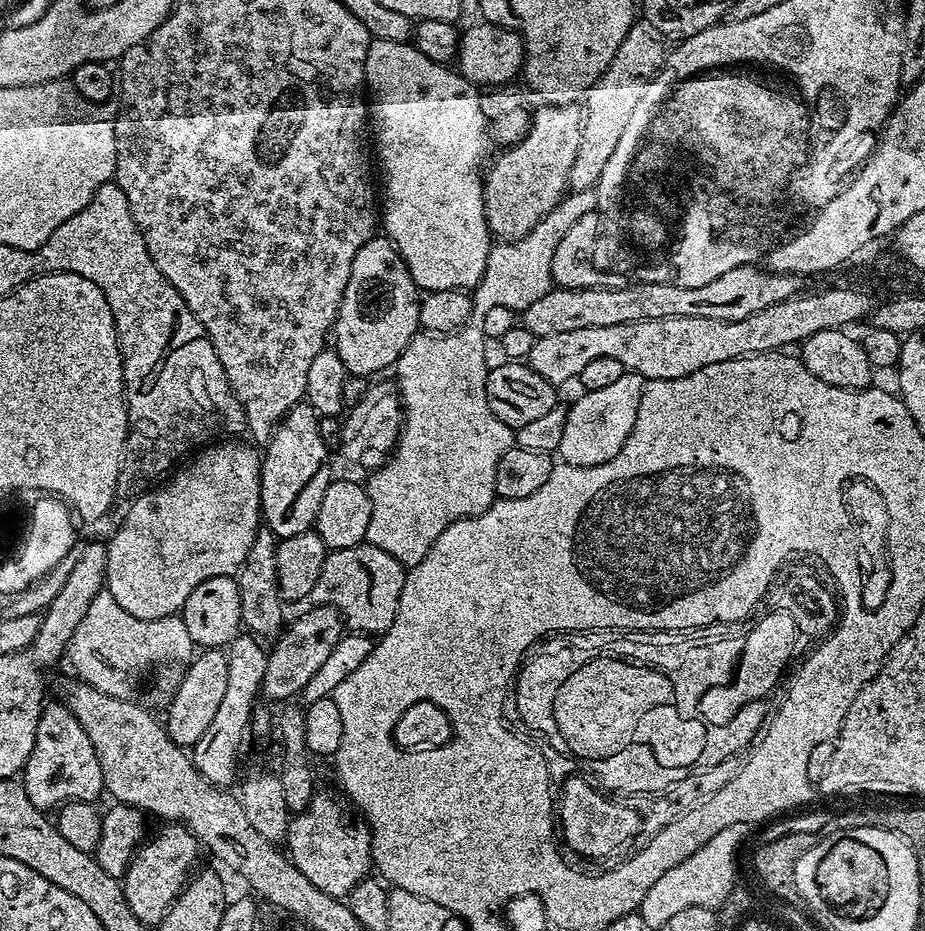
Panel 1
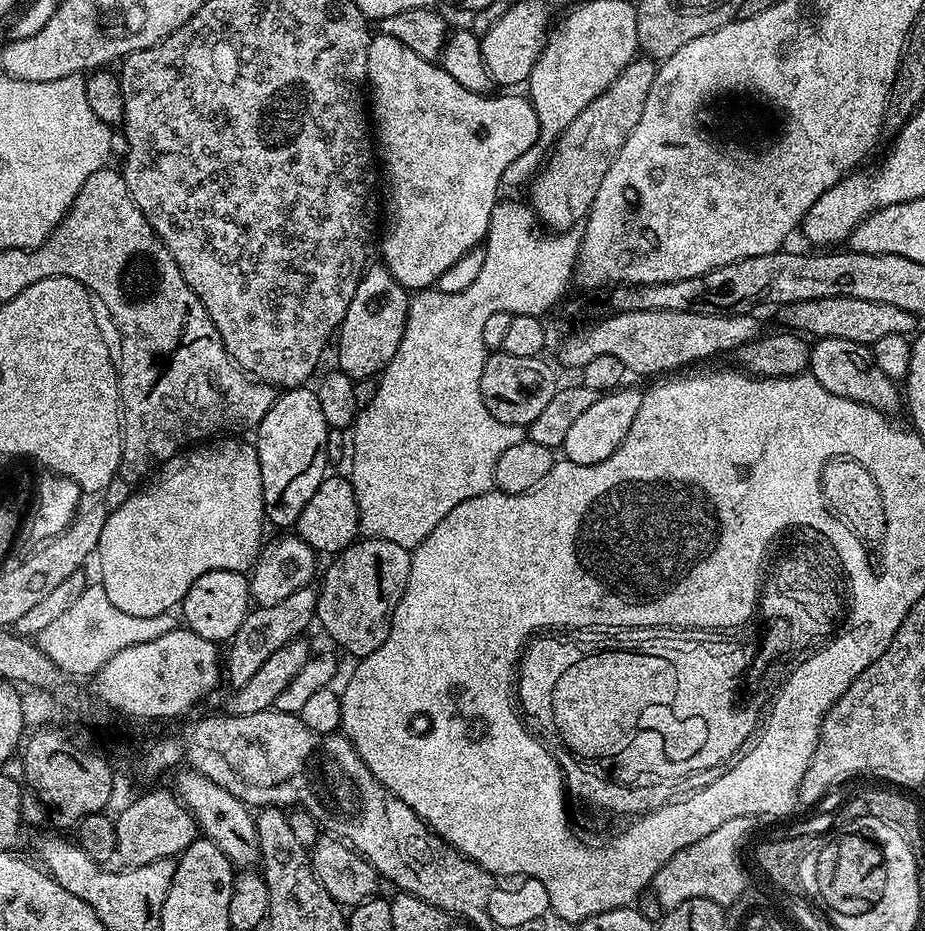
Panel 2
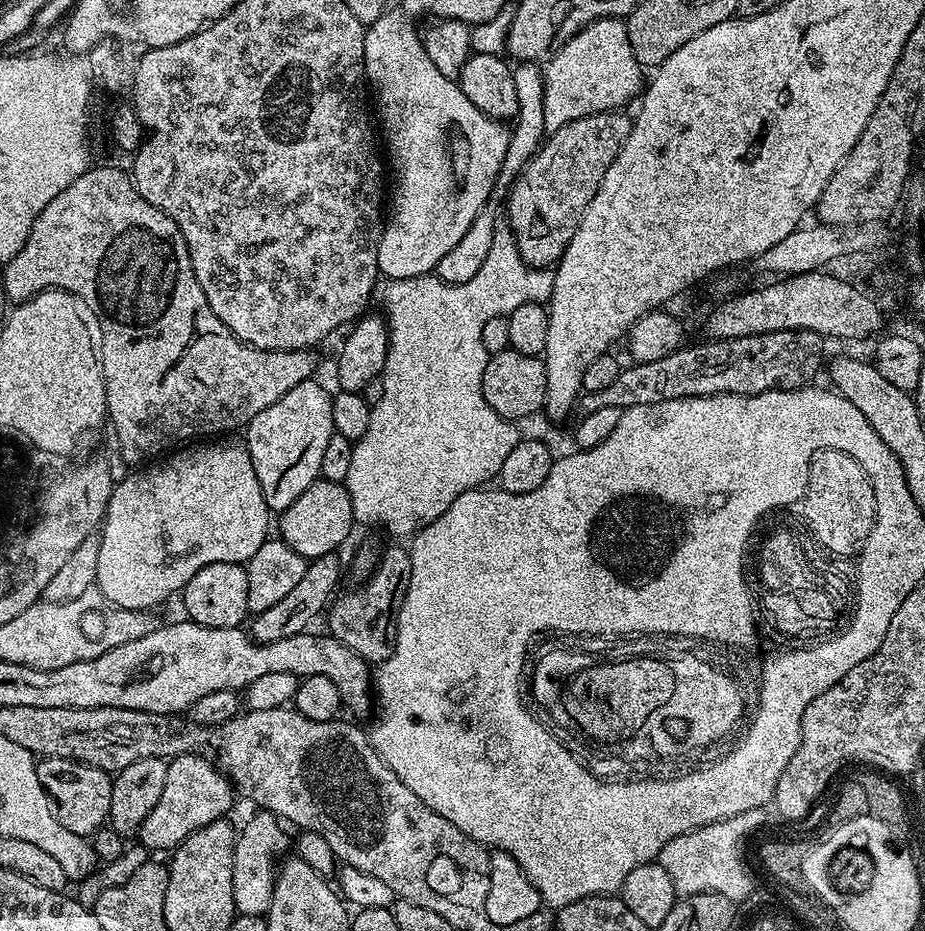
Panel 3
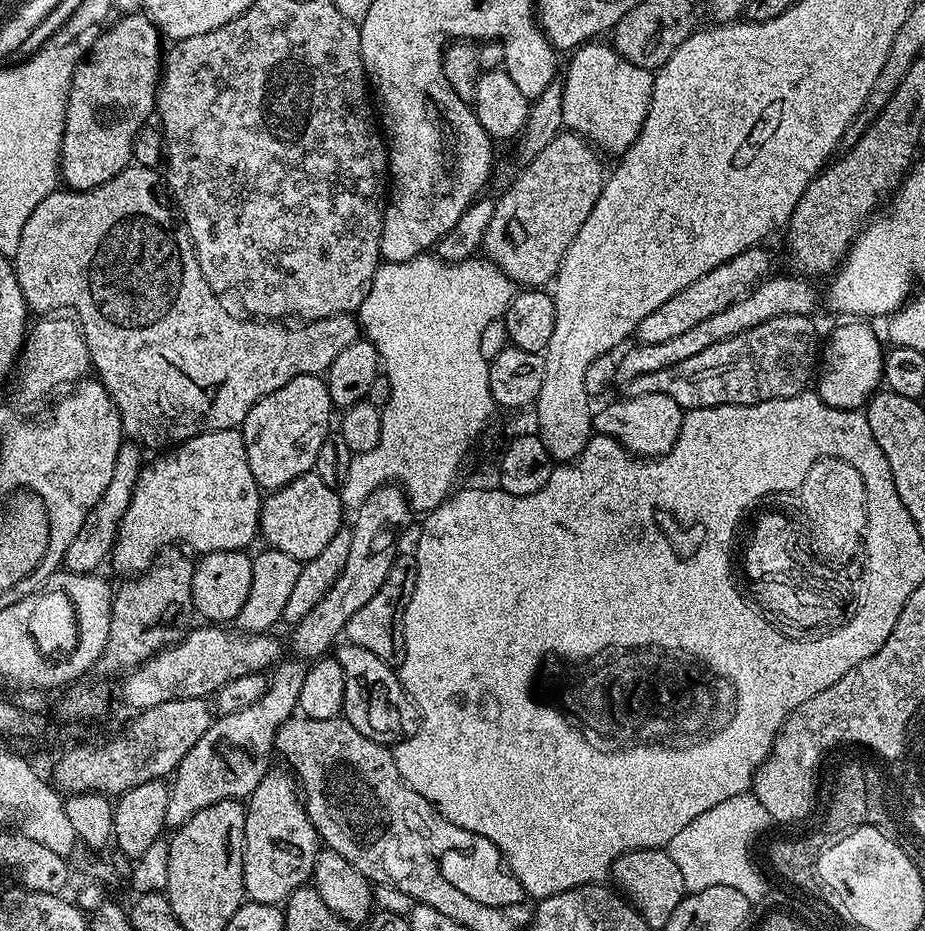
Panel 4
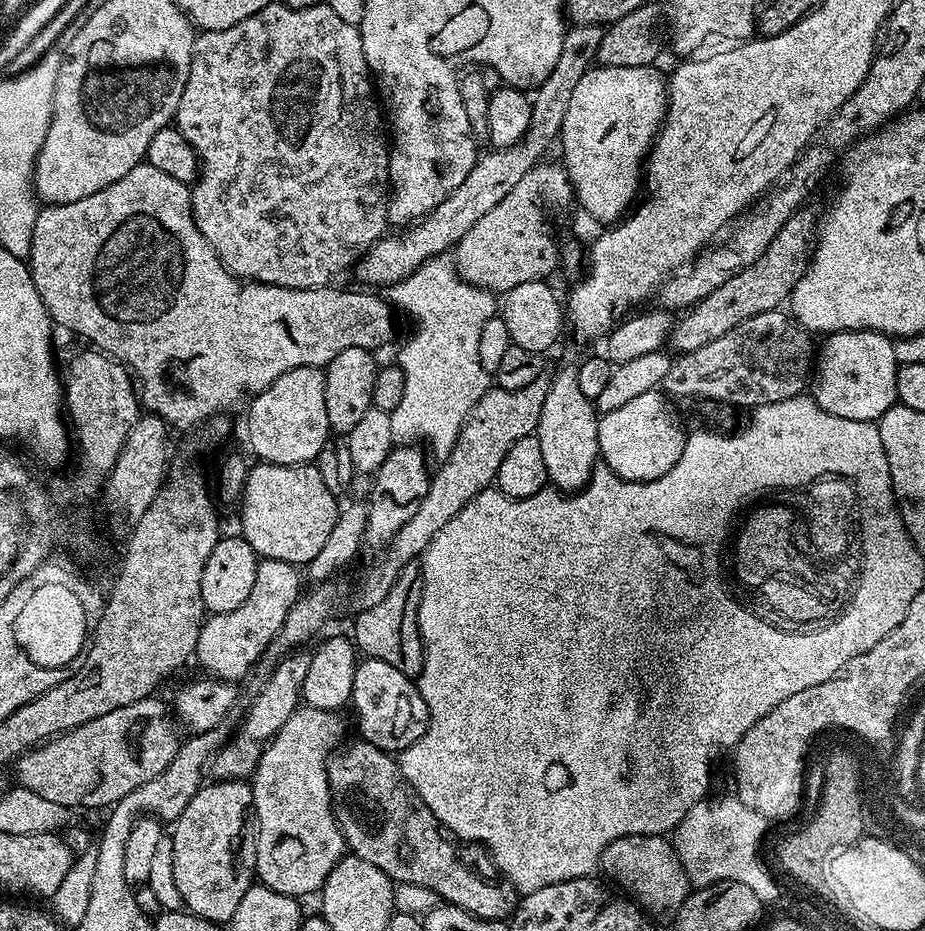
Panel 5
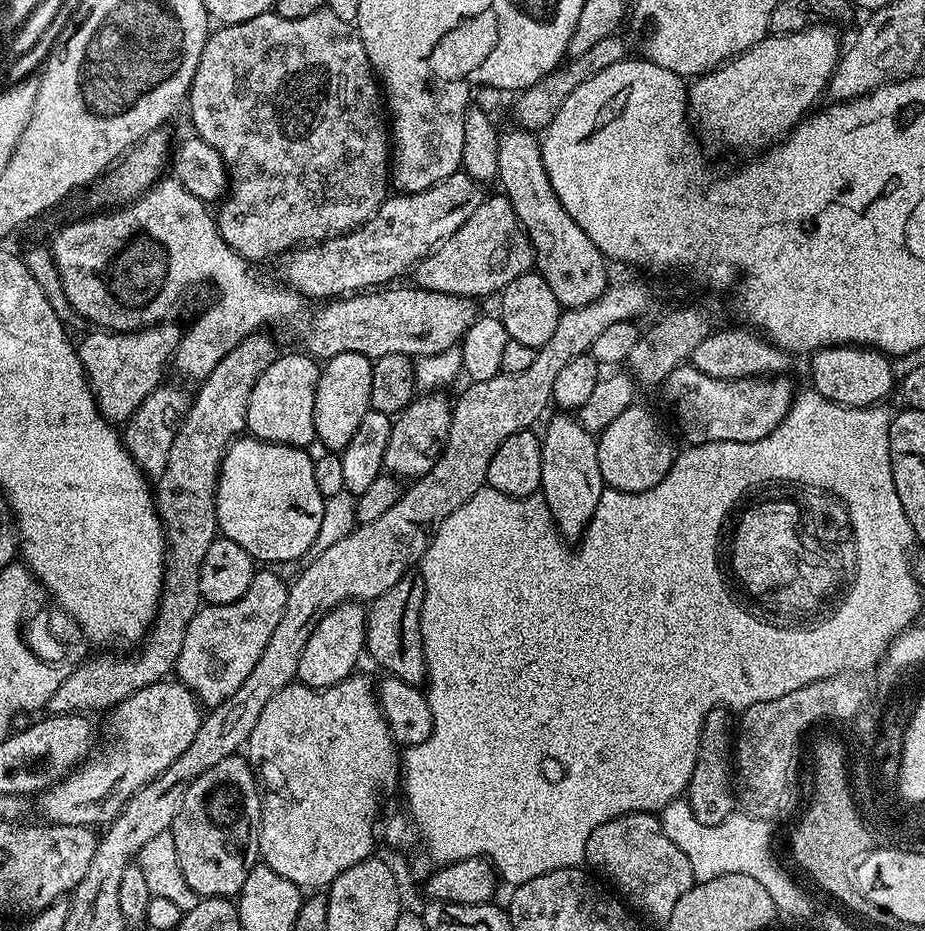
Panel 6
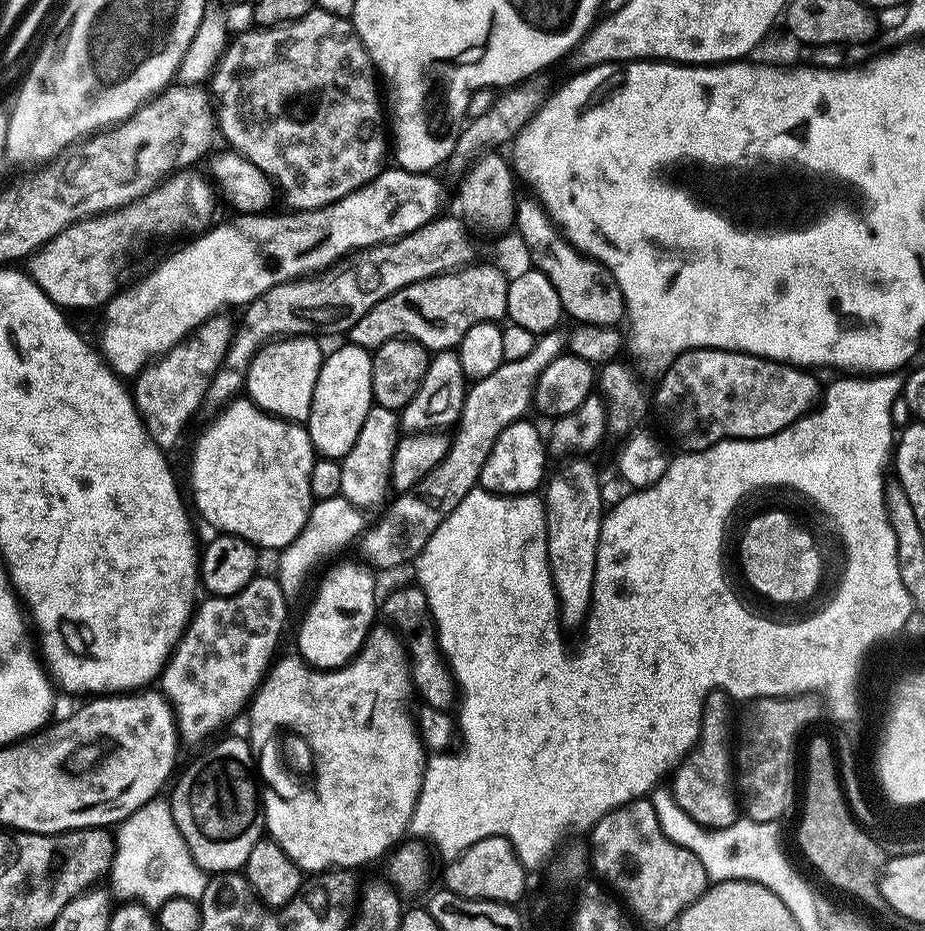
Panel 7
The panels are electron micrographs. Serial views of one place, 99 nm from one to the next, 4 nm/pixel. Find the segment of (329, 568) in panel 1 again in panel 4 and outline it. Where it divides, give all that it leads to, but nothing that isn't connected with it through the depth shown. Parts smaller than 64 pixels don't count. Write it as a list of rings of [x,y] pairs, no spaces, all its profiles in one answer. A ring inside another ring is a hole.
[[[397,555],[396,560],[390,566],[390,574],[386,574],[386,582],[354,618],[344,628],[343,635],[347,643],[354,646],[362,646],[362,650],[370,650],[370,654],[378,654],[382,662],[398,666],[404,661],[404,608],[410,602],[416,585],[416,557],[415,555]]]

